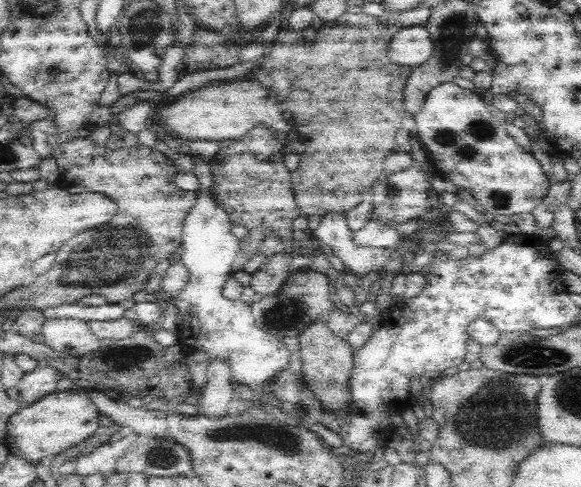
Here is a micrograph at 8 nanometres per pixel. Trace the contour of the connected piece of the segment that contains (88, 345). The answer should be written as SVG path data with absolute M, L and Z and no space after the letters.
M80 320L46 321L42 335L45 346L71 357L89 357L102 349L102 341Z

